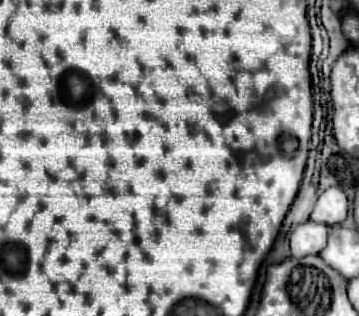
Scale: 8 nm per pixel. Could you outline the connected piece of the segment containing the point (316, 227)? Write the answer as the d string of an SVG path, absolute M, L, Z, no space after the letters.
M315 221L297 225L297 229L291 233L289 243L291 243L291 255L295 259L317 255L327 243L327 225L315 223Z

